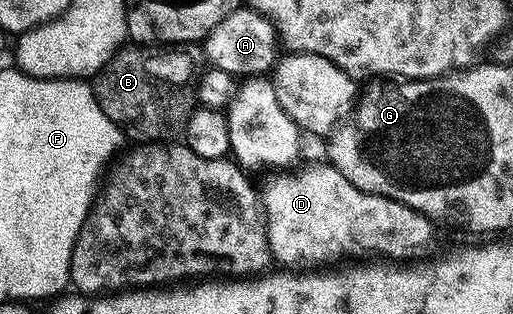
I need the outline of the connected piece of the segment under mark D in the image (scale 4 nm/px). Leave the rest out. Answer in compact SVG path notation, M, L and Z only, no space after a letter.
M330 164L311 166L300 174L287 172L276 175L267 187L262 187L263 211L267 217L269 248L272 259L280 267L291 272L300 271L301 262L315 262L322 267L335 258L335 254L380 254L383 258L392 258L392 263L407 264L410 258L419 258L431 246L431 237L435 230L432 219L427 215L409 208L392 198L380 194L370 194L357 188L337 168Z

